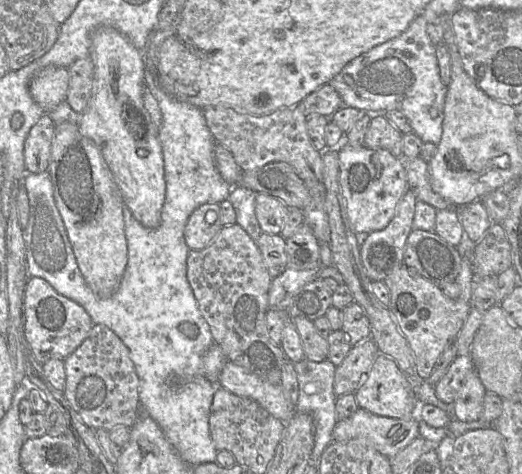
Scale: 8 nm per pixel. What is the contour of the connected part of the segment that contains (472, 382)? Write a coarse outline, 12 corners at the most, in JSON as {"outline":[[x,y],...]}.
{"outline":[[469,373],[450,406],[453,419],[478,421],[487,390]]}

